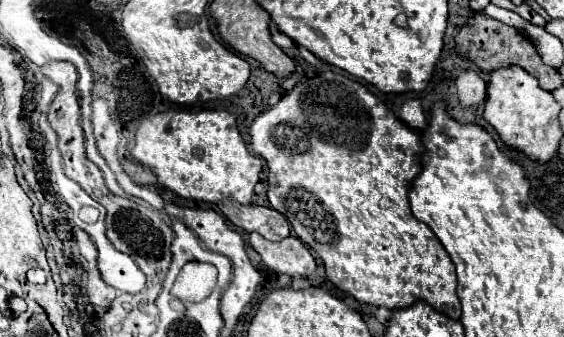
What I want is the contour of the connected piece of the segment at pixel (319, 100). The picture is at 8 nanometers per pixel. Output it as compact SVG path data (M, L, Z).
M326 71L296 85L276 107L260 113L250 129L250 147L268 163L268 201L290 221L300 241L322 257L326 277L356 301L392 311L424 301L438 313L460 319L454 265L432 229L412 215L408 203L408 191L422 171L420 135L376 105L378 99L364 85Z

